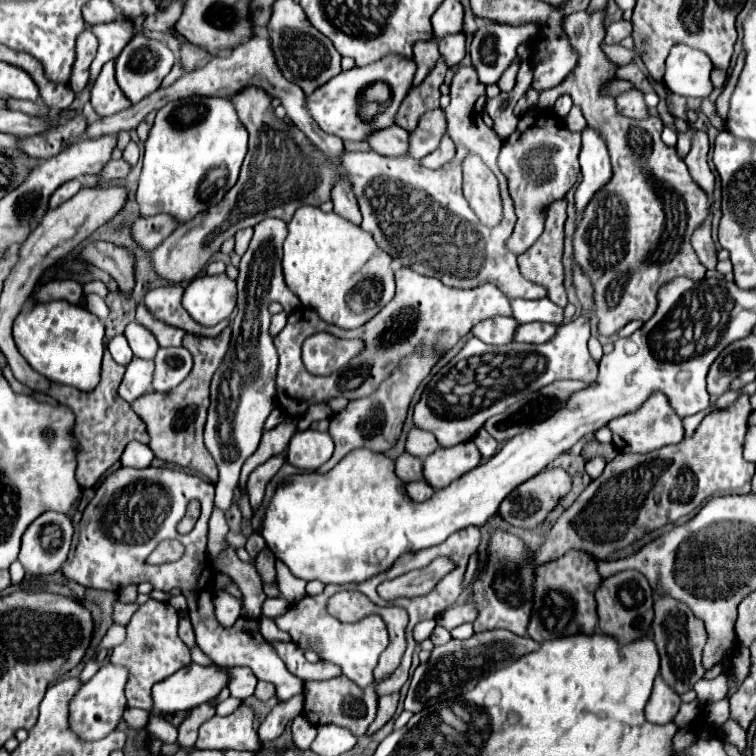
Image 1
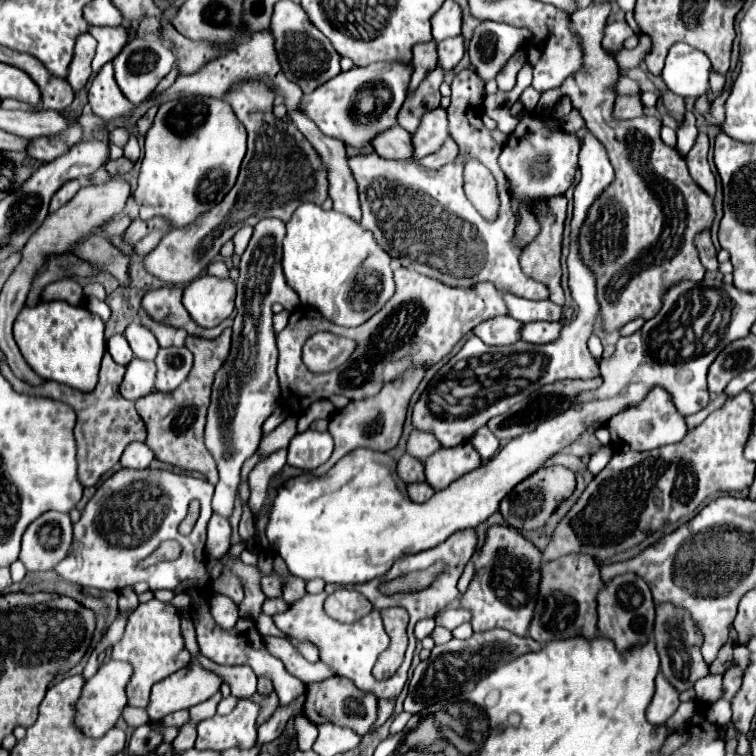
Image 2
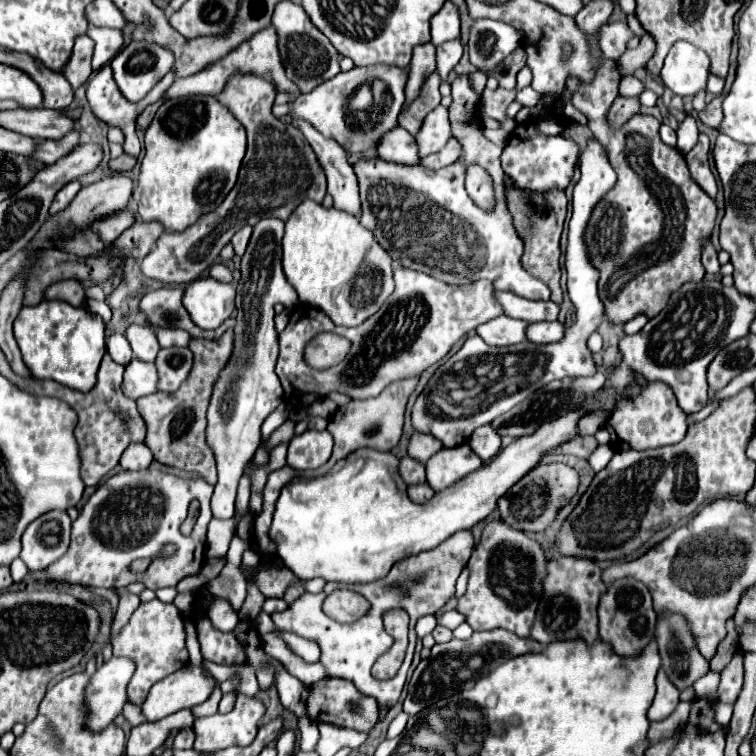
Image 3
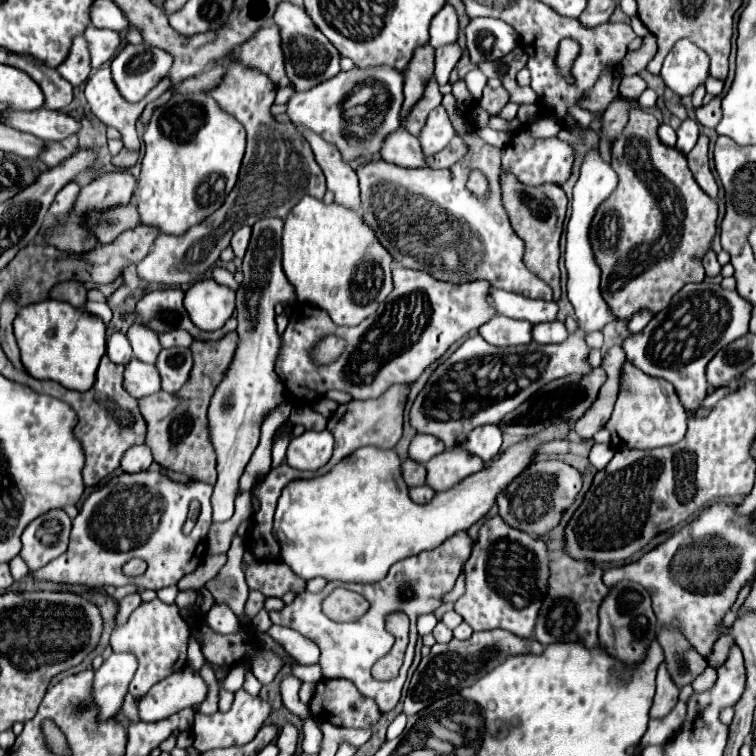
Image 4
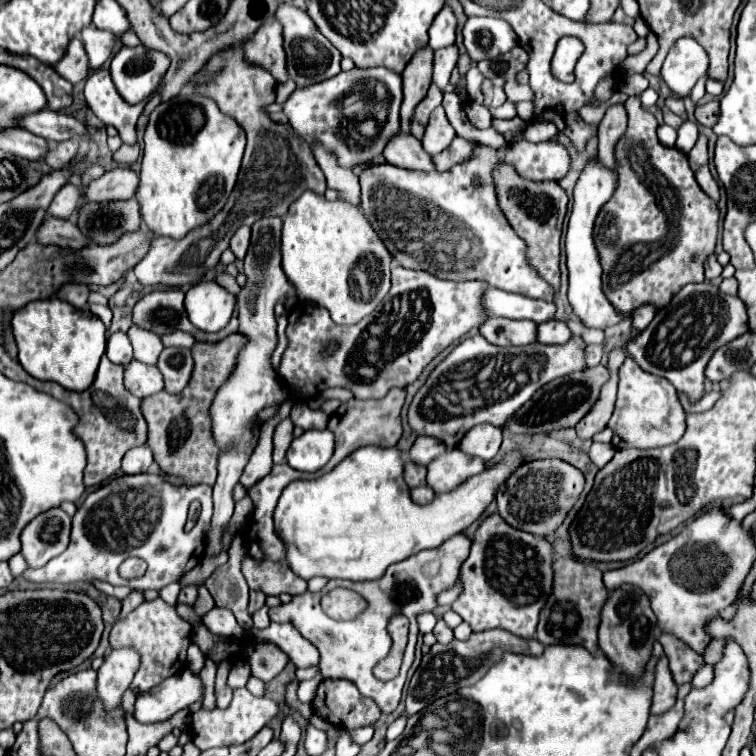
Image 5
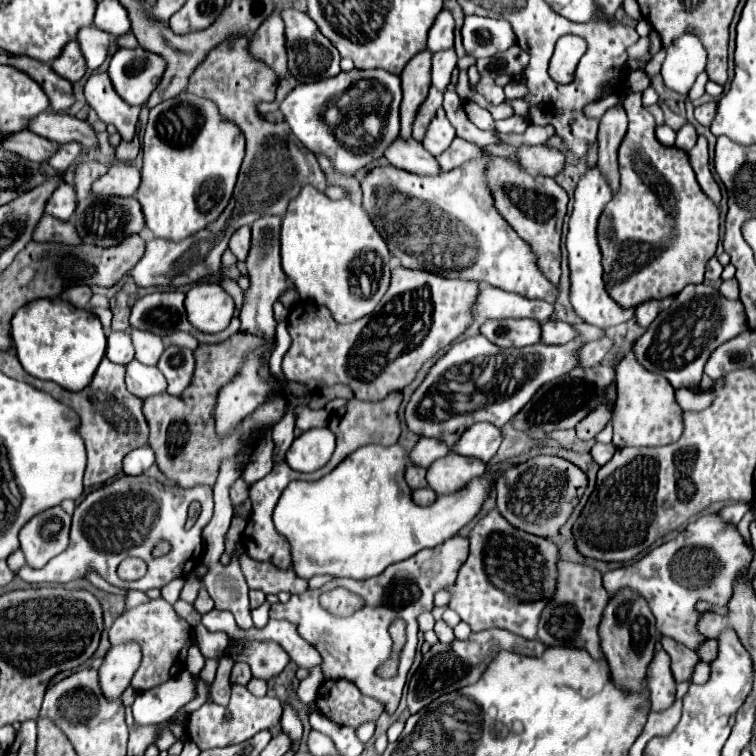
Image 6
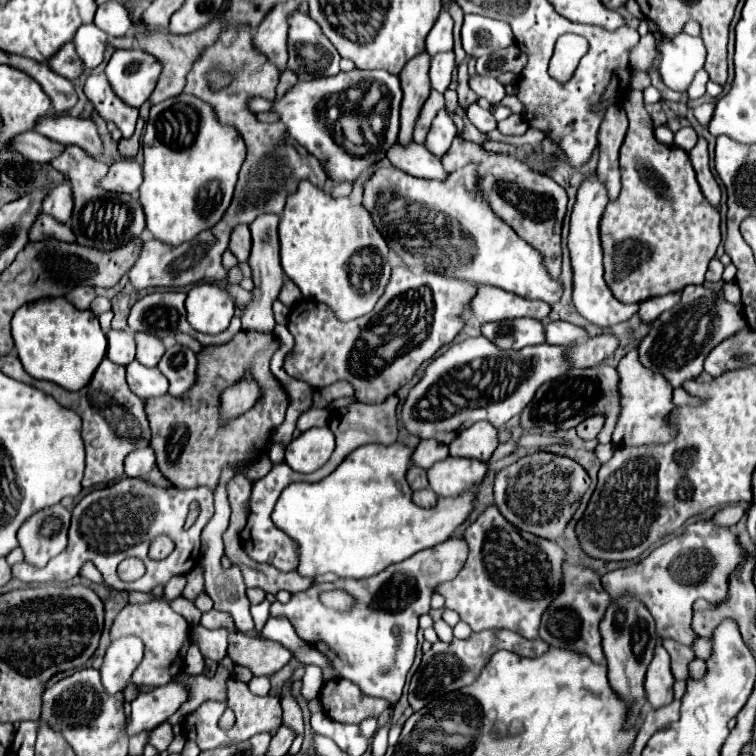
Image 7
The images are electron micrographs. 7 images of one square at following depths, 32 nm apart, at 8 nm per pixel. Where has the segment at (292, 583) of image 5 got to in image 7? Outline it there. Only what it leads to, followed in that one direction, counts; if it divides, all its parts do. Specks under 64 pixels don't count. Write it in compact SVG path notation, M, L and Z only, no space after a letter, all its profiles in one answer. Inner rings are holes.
M238 332L228 344L222 346L206 346L198 354L198 380L190 388L188 396L172 398L170 394L146 400L146 414L152 428L150 446L158 446L158 456L162 456L162 474L172 480L172 484L180 490L208 486L216 490L220 484L220 474L224 468L232 468L234 476L226 484L228 500L232 508L228 530L224 532L224 554L230 558L234 566L240 568L244 576L244 584L262 588L264 592L276 594L280 590L288 590L296 594L314 584L314 578L300 576L298 572L280 572L272 564L258 564L250 560L250 556L240 548L238 534L246 526L248 504L252 492L252 480L248 478L250 462L256 462L258 456L264 454L264 448L270 444L272 432L286 418L288 394L282 388L280 380L270 370L270 360L274 352L280 348L280 340L274 334L266 332ZM244 376L252 376L260 386L260 398L256 404L240 414L236 420L228 420L224 424L220 416L220 396L224 388L230 388L234 382L240 382Z

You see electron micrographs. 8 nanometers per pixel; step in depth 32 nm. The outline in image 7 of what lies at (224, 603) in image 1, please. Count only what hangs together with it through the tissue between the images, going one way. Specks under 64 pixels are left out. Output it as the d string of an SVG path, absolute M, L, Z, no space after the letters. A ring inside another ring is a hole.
M210 610L210 612L202 614L200 622L202 622L202 626L204 626L204 628L220 628L220 626L228 624L228 616L226 616L224 612L216 612L216 610Z

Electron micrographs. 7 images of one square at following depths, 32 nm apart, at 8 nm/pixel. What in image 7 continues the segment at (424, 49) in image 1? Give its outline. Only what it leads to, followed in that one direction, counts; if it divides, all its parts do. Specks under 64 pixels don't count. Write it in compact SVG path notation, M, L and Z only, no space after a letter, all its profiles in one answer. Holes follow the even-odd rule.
M422 52L420 56L414 56L400 72L400 82L402 82L402 92L404 92L402 112L400 112L400 134L398 134L400 146L408 146L412 142L416 120L430 94L428 64L430 64L430 56Z

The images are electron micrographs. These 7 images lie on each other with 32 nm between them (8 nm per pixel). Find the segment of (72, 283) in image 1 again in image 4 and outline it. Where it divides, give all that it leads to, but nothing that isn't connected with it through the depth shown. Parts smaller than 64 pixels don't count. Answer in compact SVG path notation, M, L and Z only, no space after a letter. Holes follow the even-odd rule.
M66 282L66 284L60 284L56 286L52 292L50 292L50 298L56 298L56 300L64 300L70 302L72 306L76 308L84 308L86 304L86 286L84 284L76 284L76 282Z

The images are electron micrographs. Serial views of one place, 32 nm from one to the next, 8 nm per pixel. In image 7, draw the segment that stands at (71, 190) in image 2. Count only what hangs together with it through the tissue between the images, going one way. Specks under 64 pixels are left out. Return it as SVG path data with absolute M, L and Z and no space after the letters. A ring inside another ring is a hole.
M60 184L60 188L54 188L42 202L42 212L50 214L58 222L66 224L72 214L72 192L68 184Z

